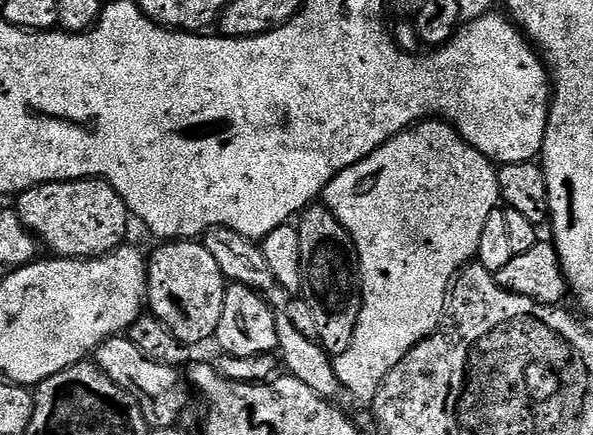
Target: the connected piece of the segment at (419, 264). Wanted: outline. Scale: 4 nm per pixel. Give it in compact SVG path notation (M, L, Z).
M431 118L421 121L412 128L406 129L398 136L393 136L384 146L380 146L368 158L348 166L332 182L328 182L324 193L324 203L326 209L330 211L348 230L348 234L354 239L354 248L358 252L357 271L360 273L360 287L362 289L362 309L360 318L356 322L356 334L352 334L352 346L344 350L344 354L333 357L332 363L336 378L340 378L343 389L347 393L351 392L358 400L373 402L380 386L384 382L386 375L408 354L408 350L415 348L418 343L432 335L441 324L446 311L446 302L450 295L450 289L458 275L467 264L471 263L478 255L480 246L480 234L484 231L484 226L488 223L488 214L492 214L494 208L499 207L500 197L498 195L498 168L480 150L476 150L468 143L452 125L445 120Z

